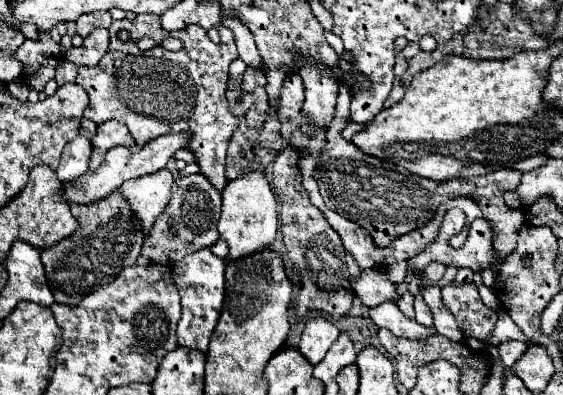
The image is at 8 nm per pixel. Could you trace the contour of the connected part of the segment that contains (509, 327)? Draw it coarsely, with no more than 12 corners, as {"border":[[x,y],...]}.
{"border":[[499,313],[495,331],[487,345],[501,345],[507,339],[531,343],[519,335],[519,327],[507,313]]}

